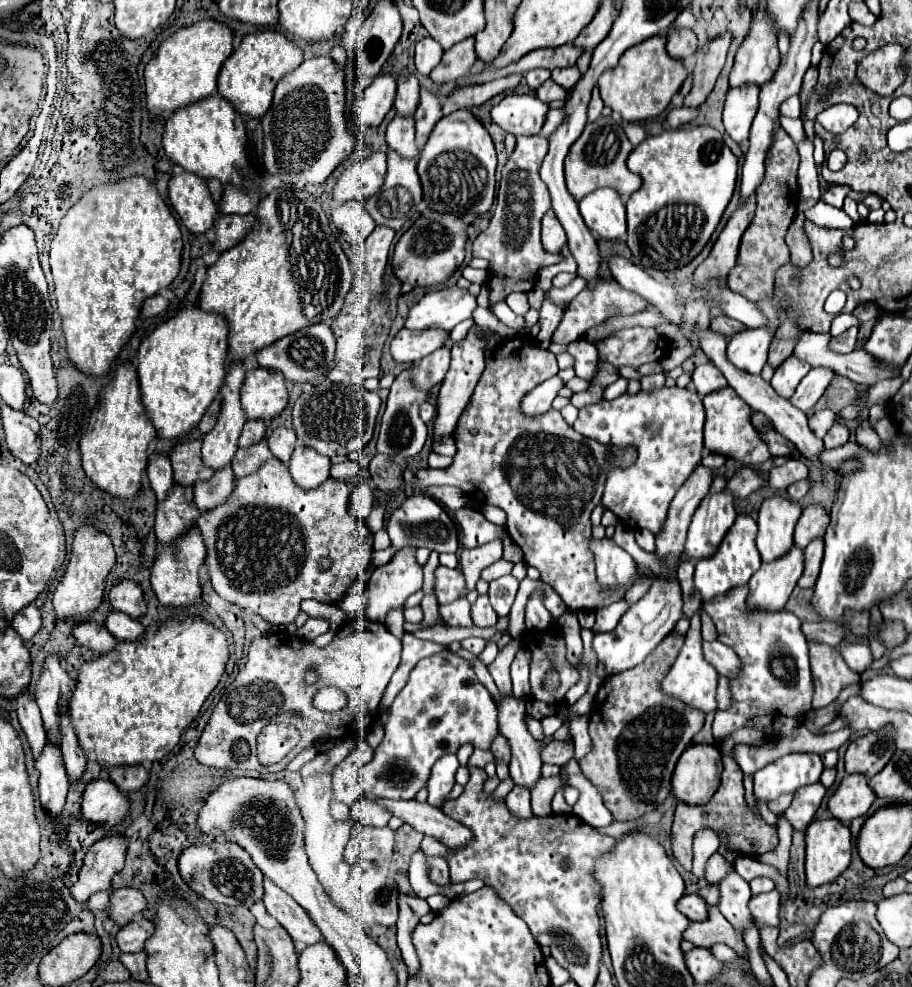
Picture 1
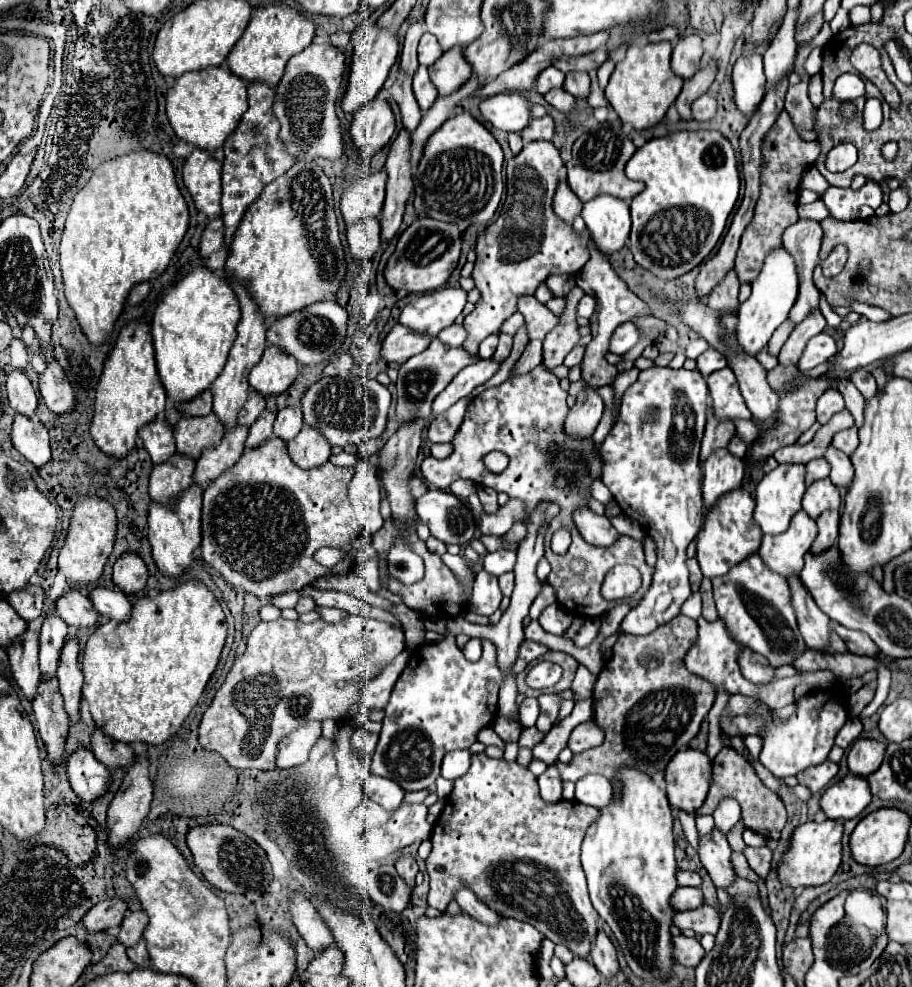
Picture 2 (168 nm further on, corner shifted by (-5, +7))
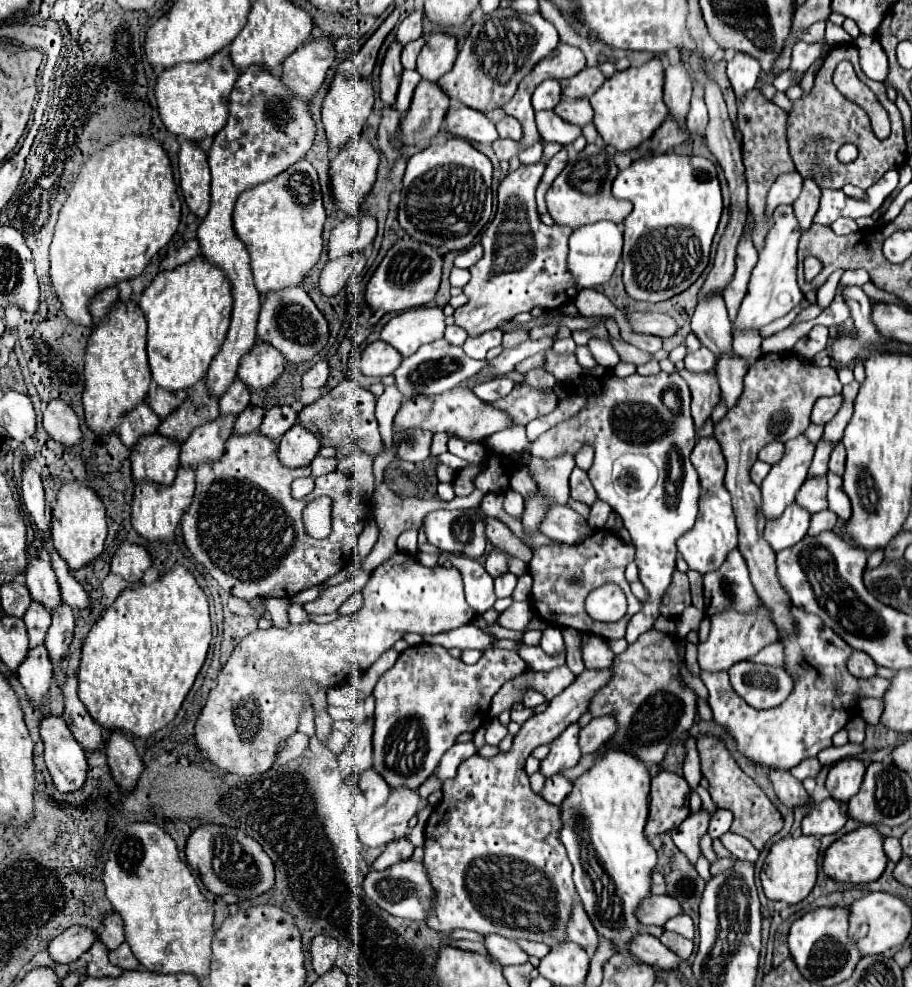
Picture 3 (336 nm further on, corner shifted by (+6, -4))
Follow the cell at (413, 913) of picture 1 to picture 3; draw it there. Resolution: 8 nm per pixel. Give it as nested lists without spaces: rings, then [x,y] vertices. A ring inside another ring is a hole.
[[[403,837],[403,839],[393,839],[391,843],[387,843],[385,851],[375,859],[373,863],[373,869],[375,871],[383,871],[387,867],[391,867],[393,863],[397,863],[399,859],[405,859],[405,857],[411,857],[413,855],[413,845],[409,841],[409,837]]]

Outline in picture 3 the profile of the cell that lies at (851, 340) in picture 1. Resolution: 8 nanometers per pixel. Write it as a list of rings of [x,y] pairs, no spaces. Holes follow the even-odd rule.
[[[815,325],[809,335],[805,335],[803,339],[797,341],[795,345],[795,353],[799,359],[803,361],[813,361],[815,353],[819,353],[821,349],[827,347],[827,341],[829,341],[829,329],[823,327],[823,325]]]

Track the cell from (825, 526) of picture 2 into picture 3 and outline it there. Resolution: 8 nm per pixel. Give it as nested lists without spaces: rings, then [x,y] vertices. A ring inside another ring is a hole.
[[[831,509],[819,511],[811,515],[811,525],[809,525],[809,535],[819,535],[819,531],[829,531],[837,523],[837,515]]]

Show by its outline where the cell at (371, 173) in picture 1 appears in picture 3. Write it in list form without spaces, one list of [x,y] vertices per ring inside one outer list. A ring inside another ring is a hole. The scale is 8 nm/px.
[[[359,215],[357,219],[345,217],[333,231],[327,243],[329,261],[343,255],[359,255],[377,235],[377,221],[371,215]]]

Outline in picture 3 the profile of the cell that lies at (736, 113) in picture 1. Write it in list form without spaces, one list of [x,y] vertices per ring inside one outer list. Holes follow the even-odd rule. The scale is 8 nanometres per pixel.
[[[735,53],[733,59],[727,63],[727,75],[731,81],[731,87],[737,97],[743,97],[747,91],[751,91],[759,81],[761,65],[747,53]]]

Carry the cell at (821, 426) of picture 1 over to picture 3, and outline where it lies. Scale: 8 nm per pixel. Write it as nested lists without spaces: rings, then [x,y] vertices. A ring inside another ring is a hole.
[[[839,393],[839,395],[833,395],[833,397],[819,397],[819,399],[815,401],[811,421],[813,421],[813,423],[821,423],[821,425],[829,423],[829,421],[835,417],[835,413],[839,411],[841,403],[843,403],[843,395],[841,395],[841,393]]]

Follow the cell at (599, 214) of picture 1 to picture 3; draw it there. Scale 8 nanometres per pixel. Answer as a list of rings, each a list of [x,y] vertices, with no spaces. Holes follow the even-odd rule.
[[[593,223],[587,227],[579,227],[573,231],[571,239],[569,239],[569,257],[567,257],[567,269],[571,271],[573,279],[577,281],[579,287],[597,287],[603,285],[611,279],[617,261],[621,257],[621,249],[623,249],[623,233],[619,229],[619,225],[615,223]]]

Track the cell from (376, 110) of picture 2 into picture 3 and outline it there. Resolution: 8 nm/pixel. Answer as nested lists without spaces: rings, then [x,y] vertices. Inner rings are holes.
[[[359,137],[355,141],[351,141],[331,161],[331,169],[329,169],[329,175],[331,175],[331,193],[333,193],[333,199],[335,199],[337,207],[345,215],[349,215],[349,217],[359,215],[361,205],[363,205],[365,197],[369,195],[369,191],[371,191],[371,187],[375,183],[377,165],[379,165],[379,153],[371,147],[371,143],[365,137]]]

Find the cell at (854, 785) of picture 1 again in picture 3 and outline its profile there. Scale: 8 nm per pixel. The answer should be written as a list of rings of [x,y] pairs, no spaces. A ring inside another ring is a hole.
[[[831,797],[813,805],[813,809],[801,821],[803,835],[823,837],[823,835],[837,833],[847,821],[847,813],[843,811],[843,807],[847,807],[847,805],[839,803]]]

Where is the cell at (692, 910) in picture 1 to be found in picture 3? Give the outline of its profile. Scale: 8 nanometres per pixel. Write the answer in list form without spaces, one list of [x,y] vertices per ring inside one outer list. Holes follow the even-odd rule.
[[[653,895],[639,903],[635,909],[635,917],[641,925],[665,925],[667,919],[683,913],[677,899],[669,895]]]

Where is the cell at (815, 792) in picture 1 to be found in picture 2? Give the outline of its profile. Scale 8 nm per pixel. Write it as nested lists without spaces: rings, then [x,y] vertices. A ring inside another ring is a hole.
[[[828,760],[826,764],[818,764],[818,768],[808,768],[806,772],[800,772],[796,778],[812,794],[816,794],[818,790],[822,790],[830,784],[830,780],[836,776],[836,772],[838,772],[838,766]]]

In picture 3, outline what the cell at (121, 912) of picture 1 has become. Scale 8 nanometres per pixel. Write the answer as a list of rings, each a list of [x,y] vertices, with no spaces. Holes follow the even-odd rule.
[[[69,927],[67,931],[63,931],[59,937],[55,937],[47,951],[49,951],[49,957],[55,961],[55,963],[61,963],[61,965],[69,965],[73,961],[79,959],[79,955],[83,955],[91,945],[93,945],[93,931],[87,931],[87,927]]]

